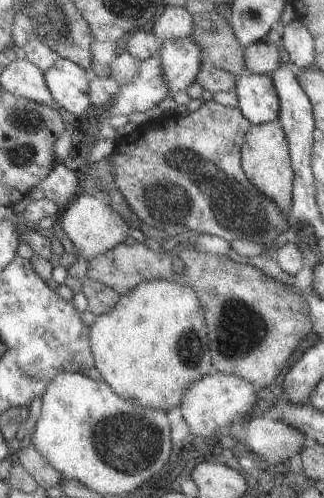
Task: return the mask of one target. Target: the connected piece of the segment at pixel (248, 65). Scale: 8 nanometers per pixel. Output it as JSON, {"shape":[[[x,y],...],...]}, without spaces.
{"shape":[[[264,40],[248,44],[243,49],[244,73],[269,76],[280,63],[277,48],[277,43],[267,43]]]}

